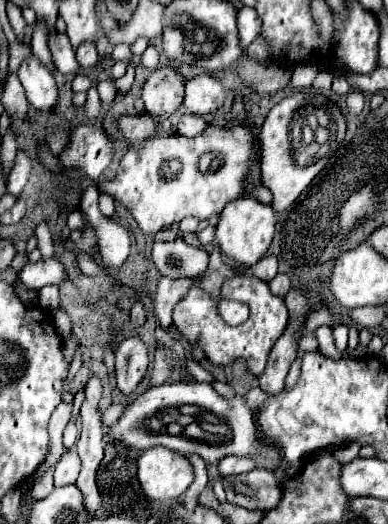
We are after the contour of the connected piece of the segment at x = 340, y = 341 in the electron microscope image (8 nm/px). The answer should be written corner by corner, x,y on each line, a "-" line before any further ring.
338,325
336,329
334,329
334,345
336,345
336,349
340,351
340,353
344,353
346,351
346,343
348,343
348,327
346,325

